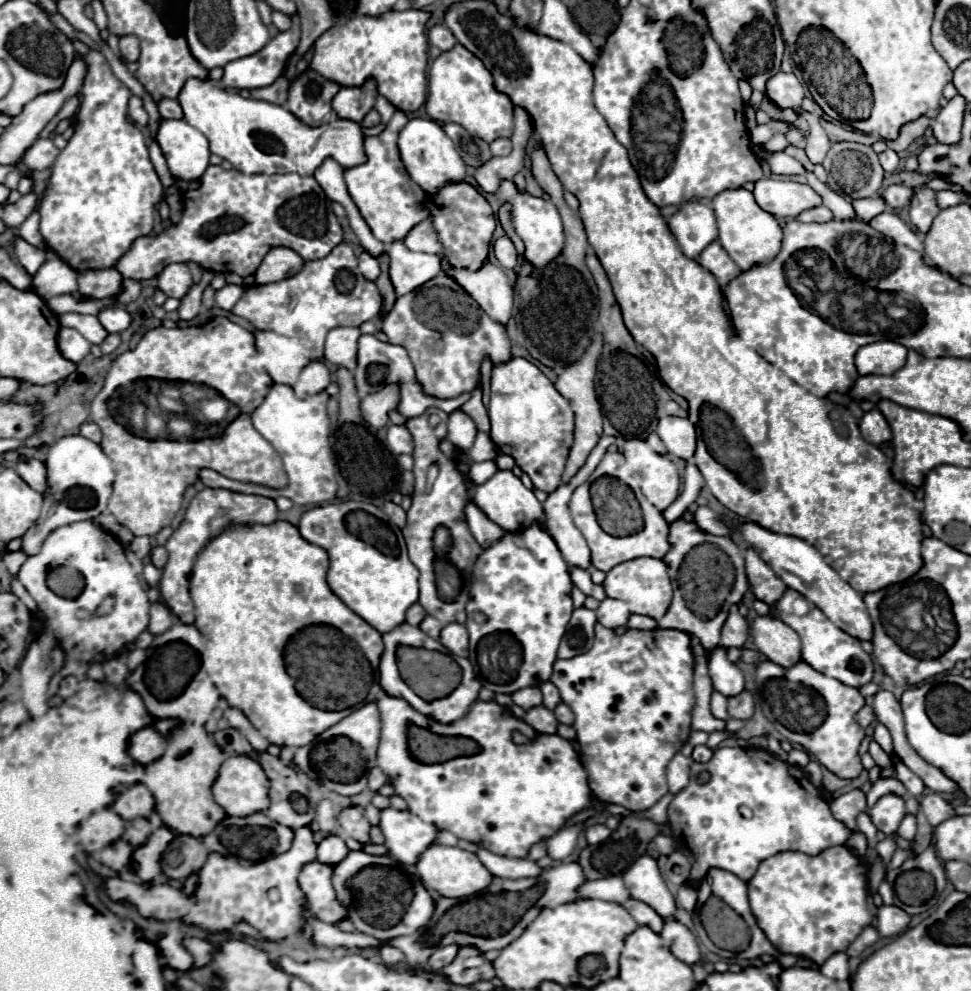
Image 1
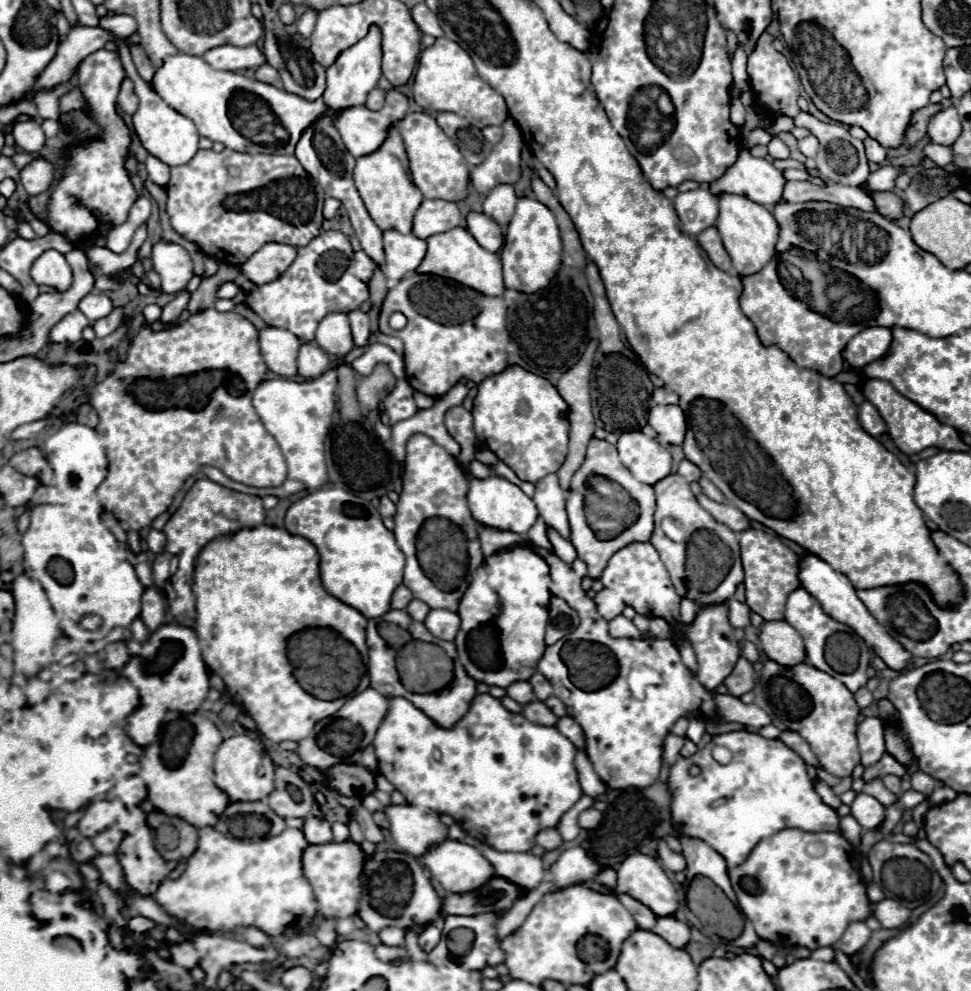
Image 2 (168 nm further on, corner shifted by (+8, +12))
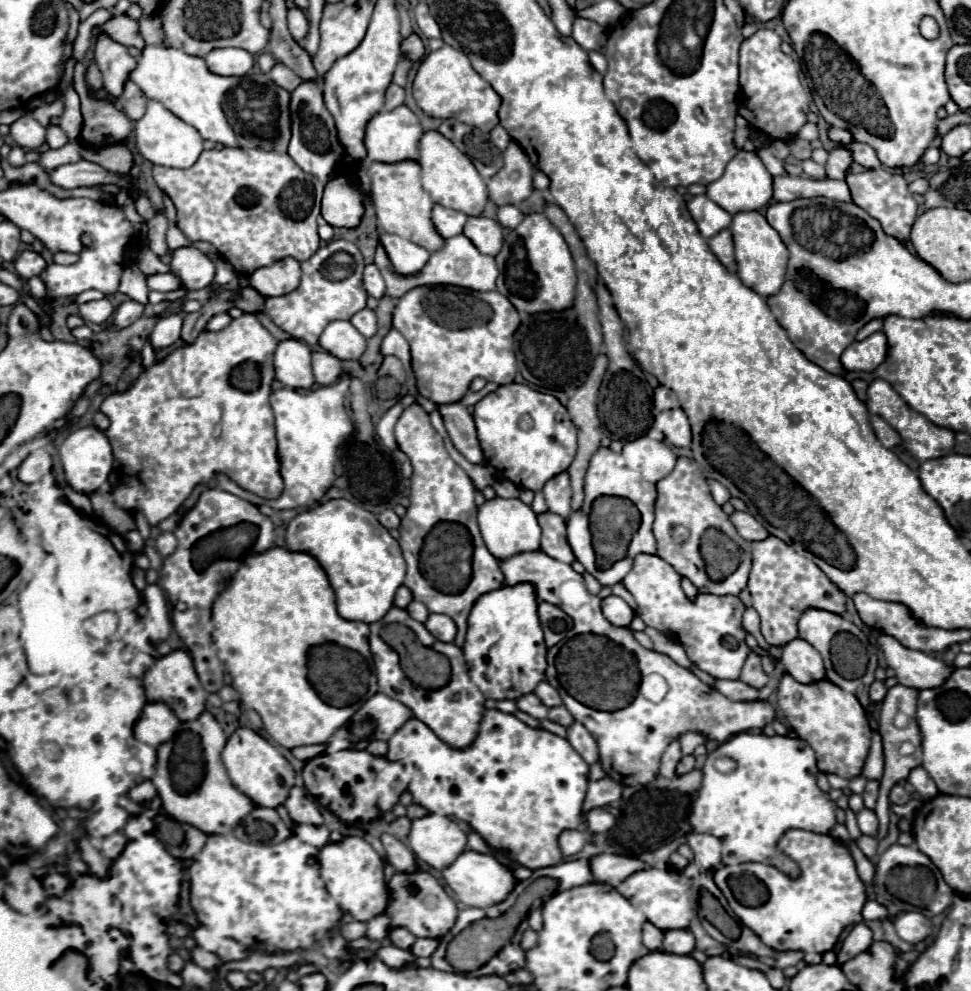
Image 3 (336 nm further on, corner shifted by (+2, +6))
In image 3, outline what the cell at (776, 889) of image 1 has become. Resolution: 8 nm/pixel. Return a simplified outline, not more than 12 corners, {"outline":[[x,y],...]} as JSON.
{"outline":[[788,830],[802,870],[718,864],[730,908],[778,952],[824,954],[862,922],[846,844]]}

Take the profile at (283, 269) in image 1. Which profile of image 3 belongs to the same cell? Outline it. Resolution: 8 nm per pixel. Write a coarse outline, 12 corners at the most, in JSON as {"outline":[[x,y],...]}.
{"outline":[[278,260],[258,268],[250,286],[264,298],[284,296],[300,284],[300,262]]}

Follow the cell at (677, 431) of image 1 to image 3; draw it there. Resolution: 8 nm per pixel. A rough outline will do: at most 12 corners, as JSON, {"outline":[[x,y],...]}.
{"outline":[[682,408],[658,412],[654,426],[672,446],[690,446]]}

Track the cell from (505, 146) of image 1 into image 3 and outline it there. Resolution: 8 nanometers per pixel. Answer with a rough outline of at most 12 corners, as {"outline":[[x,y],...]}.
{"outline":[[502,126],[490,132],[490,142],[504,150],[510,144],[510,136]]}

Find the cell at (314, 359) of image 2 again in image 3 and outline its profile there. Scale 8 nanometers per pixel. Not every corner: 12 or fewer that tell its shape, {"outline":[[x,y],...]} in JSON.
{"outline":[[328,352],[312,354],[314,378],[334,384],[344,372],[342,360]]}

